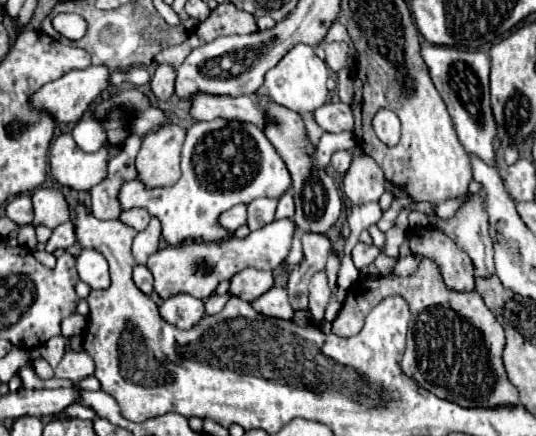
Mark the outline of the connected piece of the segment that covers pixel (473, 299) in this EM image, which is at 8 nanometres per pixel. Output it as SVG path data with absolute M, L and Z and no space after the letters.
M421 258L415 274L409 276L359 278L349 288L343 308L333 322L333 334L341 338L359 334L369 310L391 294L403 296L411 308L407 350L401 360L401 368L409 378L431 394L467 408L519 404L517 388L509 382L501 360L505 346L503 326L495 320L493 312L475 290L461 294L447 288L439 266L431 258Z

